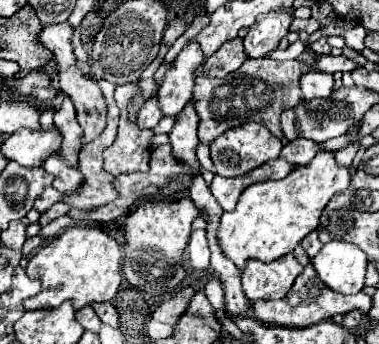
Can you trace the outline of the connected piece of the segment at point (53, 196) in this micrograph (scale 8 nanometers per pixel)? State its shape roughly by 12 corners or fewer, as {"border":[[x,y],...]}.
{"border":[[53,186],[45,188],[37,198],[35,208],[39,212],[49,210],[63,200],[63,194]]}

